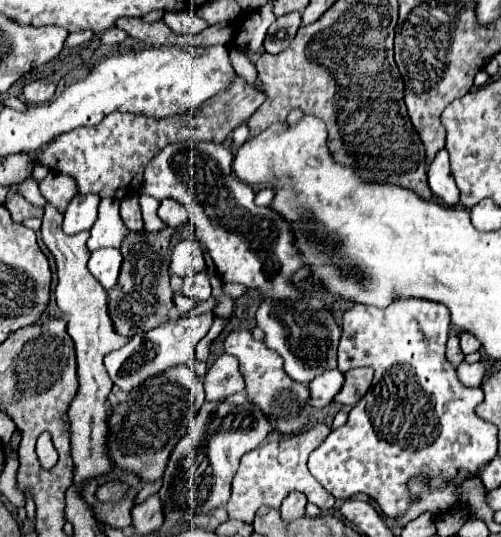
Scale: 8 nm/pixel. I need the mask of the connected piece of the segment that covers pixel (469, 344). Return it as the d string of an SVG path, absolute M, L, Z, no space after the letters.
M461 334L461 350L463 354L471 354L471 352L477 352L481 348L481 344L477 342L477 338L473 338L471 334Z

